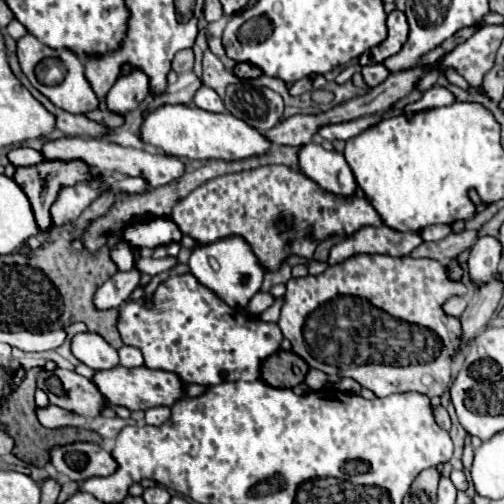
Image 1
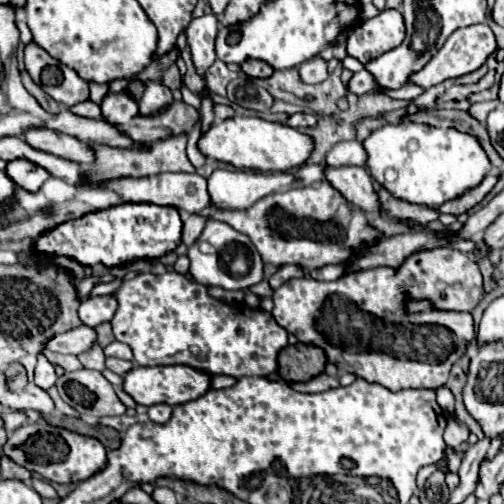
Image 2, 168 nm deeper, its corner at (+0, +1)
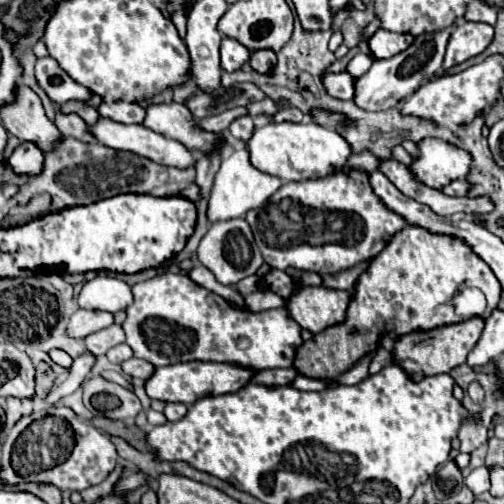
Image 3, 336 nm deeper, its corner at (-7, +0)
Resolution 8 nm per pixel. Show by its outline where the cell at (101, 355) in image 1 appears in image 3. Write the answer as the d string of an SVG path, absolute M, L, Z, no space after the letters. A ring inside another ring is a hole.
M131 357L131 359L123 361L123 363L121 363L121 369L123 369L125 375L129 375L129 377L139 377L139 379L143 379L143 381L153 375L153 365L147 363L147 361L143 361L143 359L137 359L137 357Z

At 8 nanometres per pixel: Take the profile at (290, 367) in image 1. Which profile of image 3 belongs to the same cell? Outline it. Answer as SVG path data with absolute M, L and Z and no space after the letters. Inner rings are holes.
M407 225L403 231L395 233L393 241L377 257L371 259L369 269L355 283L357 293L349 303L347 321L305 341L295 353L293 367L305 377L333 381L365 353L375 349L377 337L383 331L397 331L397 335L403 335L415 329L427 331L439 325L459 323L463 317L453 311L449 297L467 287L483 291L487 297L487 311L483 317L489 317L501 295L501 283L497 283L489 265L455 237L433 235L421 227Z

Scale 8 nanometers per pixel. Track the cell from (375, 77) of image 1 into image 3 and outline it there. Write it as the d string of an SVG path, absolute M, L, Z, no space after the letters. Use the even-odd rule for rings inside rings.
M329 73L323 77L323 83L331 97L353 99L353 95L355 95L355 77L347 75L347 73Z

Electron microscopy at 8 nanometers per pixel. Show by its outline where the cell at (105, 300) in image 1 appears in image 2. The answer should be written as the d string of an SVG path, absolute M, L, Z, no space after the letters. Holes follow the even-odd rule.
M88 298L80 304L78 308L78 316L82 320L82 324L86 326L98 326L102 322L112 320L116 312L116 298Z

